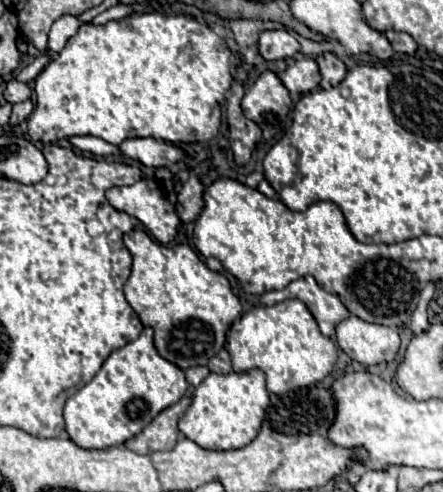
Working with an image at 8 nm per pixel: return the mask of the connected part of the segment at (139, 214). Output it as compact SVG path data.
M142 178L132 186L110 188L106 198L116 210L124 210L126 214L136 216L158 242L170 244L176 238L180 218L174 204L166 198L164 190L156 186L154 180Z

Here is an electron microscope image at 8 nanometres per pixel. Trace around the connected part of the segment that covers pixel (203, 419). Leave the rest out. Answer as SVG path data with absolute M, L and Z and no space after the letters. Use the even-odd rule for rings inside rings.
M254 368L242 374L208 374L208 378L194 388L194 400L188 412L180 418L178 430L206 450L244 448L256 438L268 404L266 376L262 370Z

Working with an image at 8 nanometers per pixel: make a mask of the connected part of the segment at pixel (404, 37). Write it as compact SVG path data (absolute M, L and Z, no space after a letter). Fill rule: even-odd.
M388 30L386 36L388 36L388 40L390 40L390 44L394 46L396 52L414 54L416 48L418 48L418 44L414 42L414 38L410 38L410 34L406 34L406 32L394 32L394 30Z

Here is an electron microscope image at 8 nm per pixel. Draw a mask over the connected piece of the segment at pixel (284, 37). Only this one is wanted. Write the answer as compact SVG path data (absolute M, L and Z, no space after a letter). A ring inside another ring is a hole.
M284 28L282 30L264 30L258 36L258 52L260 52L260 56L264 56L264 60L292 58L298 50L300 50L300 44Z

